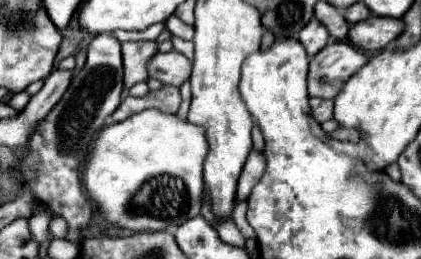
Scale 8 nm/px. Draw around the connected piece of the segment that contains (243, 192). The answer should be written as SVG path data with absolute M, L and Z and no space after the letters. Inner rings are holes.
M251 150L245 166L243 166L243 172L239 176L239 184L237 184L237 194L235 194L235 202L241 202L241 200L247 200L253 186L261 180L265 172L265 156Z

